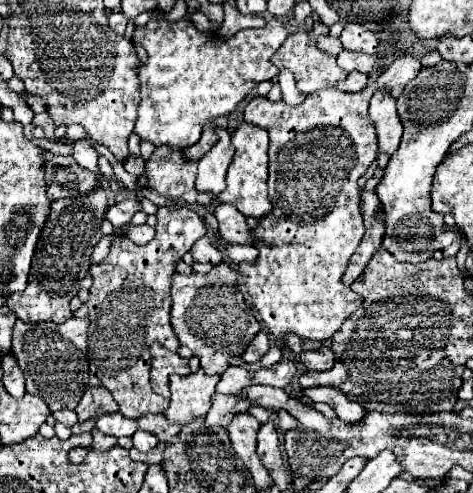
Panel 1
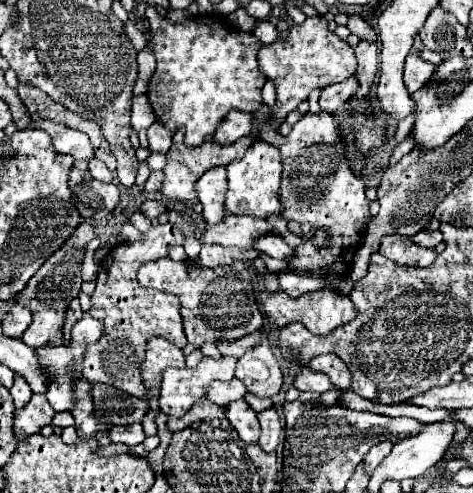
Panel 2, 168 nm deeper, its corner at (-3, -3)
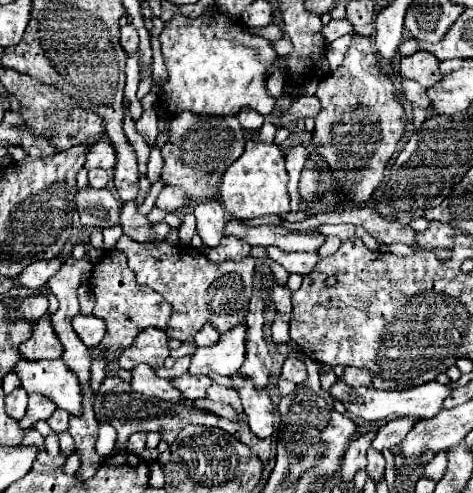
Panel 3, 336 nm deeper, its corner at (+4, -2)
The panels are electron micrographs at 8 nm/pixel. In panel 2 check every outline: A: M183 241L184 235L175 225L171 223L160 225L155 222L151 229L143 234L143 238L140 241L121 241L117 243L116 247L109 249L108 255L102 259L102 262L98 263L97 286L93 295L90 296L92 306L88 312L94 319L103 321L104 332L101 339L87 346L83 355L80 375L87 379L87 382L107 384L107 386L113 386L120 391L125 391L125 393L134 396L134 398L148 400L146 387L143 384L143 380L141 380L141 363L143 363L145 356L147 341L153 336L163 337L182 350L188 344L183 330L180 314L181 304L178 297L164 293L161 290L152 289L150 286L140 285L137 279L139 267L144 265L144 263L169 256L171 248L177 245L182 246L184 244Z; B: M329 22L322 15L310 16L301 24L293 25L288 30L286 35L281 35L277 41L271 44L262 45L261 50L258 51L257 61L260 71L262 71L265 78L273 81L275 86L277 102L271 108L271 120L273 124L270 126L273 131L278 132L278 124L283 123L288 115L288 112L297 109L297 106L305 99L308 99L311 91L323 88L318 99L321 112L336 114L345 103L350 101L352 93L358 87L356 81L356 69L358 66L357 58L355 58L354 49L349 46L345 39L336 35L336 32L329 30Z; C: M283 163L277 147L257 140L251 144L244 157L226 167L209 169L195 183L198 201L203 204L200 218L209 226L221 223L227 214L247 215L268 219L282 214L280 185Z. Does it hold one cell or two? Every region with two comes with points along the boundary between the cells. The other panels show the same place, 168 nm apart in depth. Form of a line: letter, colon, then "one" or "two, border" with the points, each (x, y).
A: one
B: two, border (355, 76), (352, 75), (345, 80), (333, 82), (323, 88)
C: two, border (226, 167), (227, 189), (224, 206), (227, 213)

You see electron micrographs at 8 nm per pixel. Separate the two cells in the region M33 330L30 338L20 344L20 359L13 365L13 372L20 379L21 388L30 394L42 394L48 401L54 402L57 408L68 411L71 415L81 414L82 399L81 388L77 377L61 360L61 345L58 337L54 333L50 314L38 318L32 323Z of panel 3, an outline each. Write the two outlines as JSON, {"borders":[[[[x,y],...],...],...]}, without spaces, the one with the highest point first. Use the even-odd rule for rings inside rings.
{"borders":[[[[44,314],[44,317],[38,318],[32,325],[30,338],[19,346],[21,357],[45,360],[61,358],[62,349],[54,333],[50,314]]],[[[20,357],[13,365],[13,372],[28,395],[42,394],[57,408],[71,415],[81,414],[83,397],[79,381],[61,358],[45,360]]]]}

